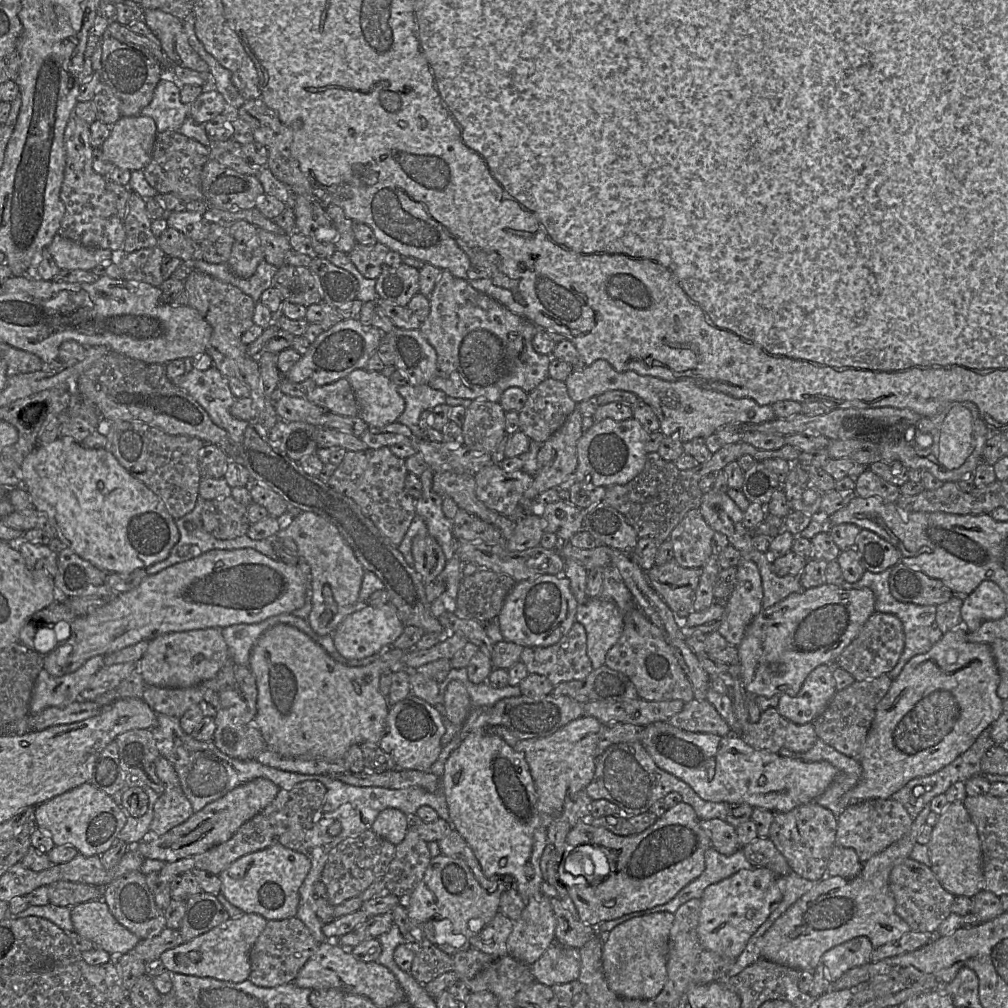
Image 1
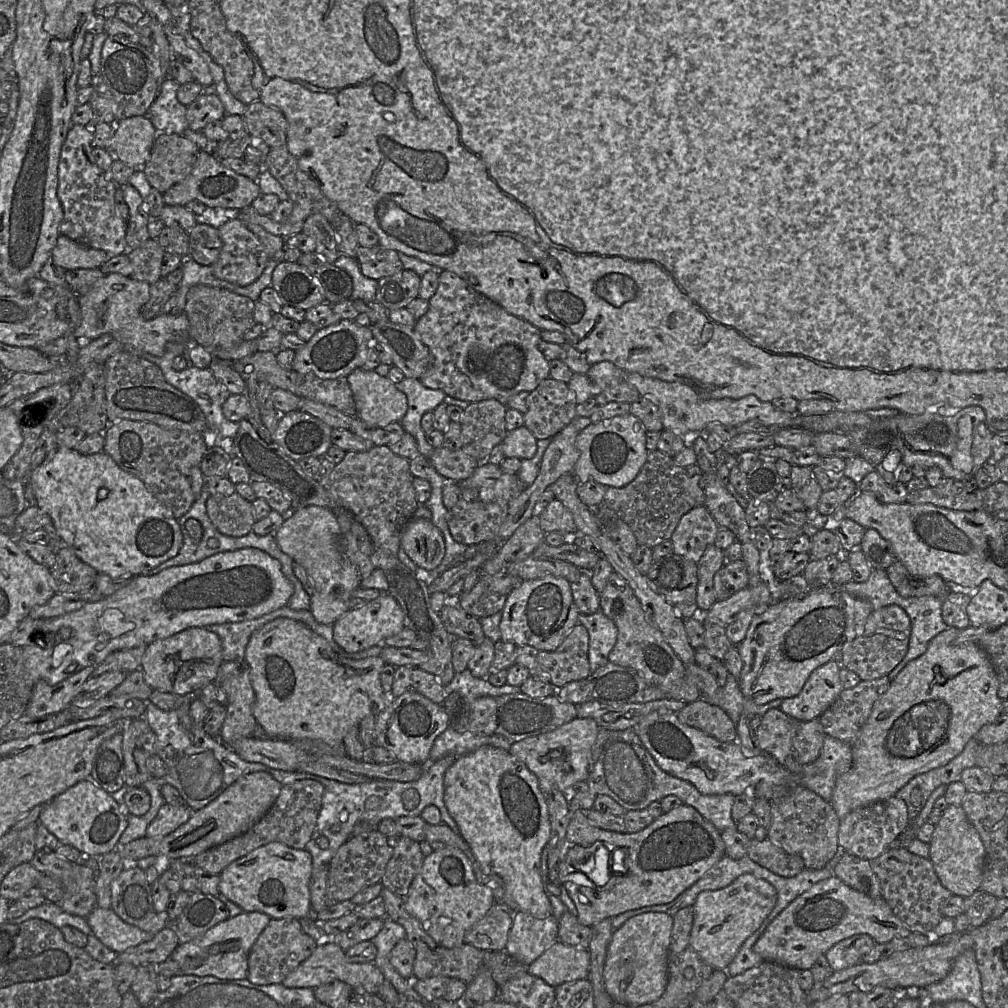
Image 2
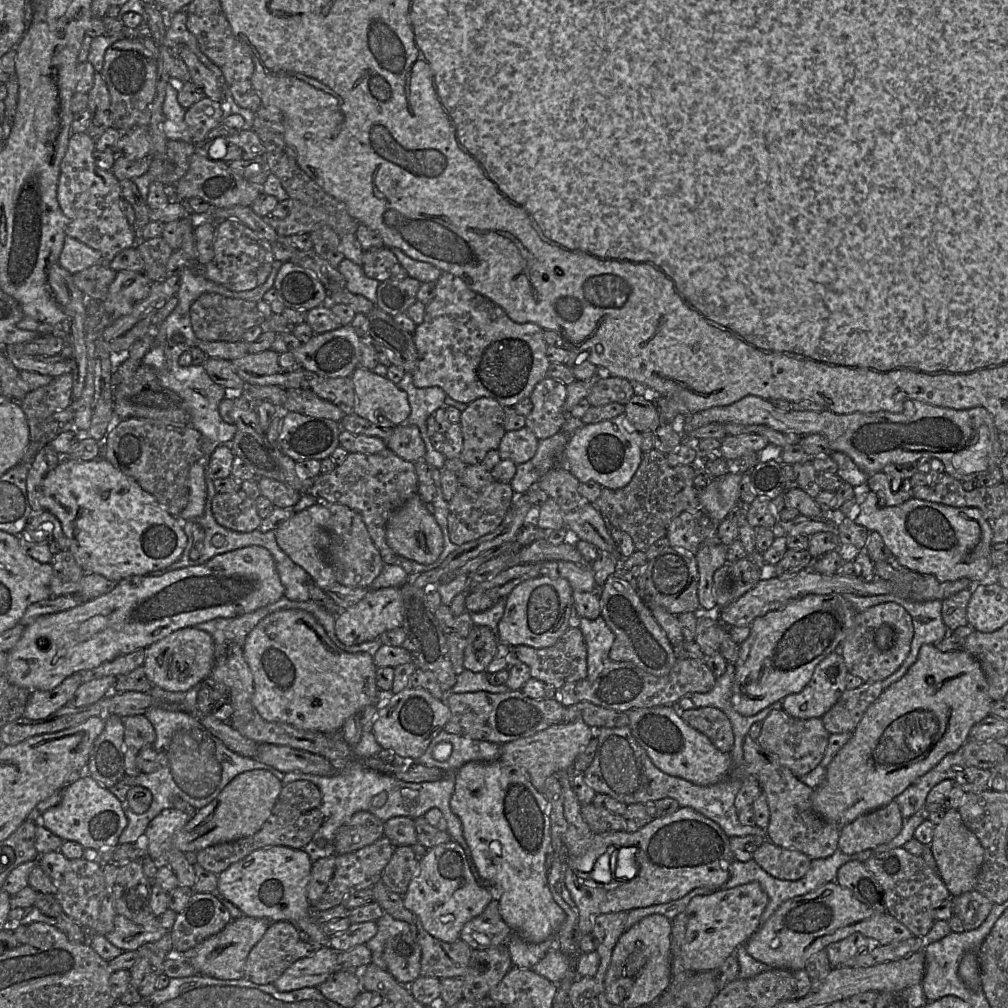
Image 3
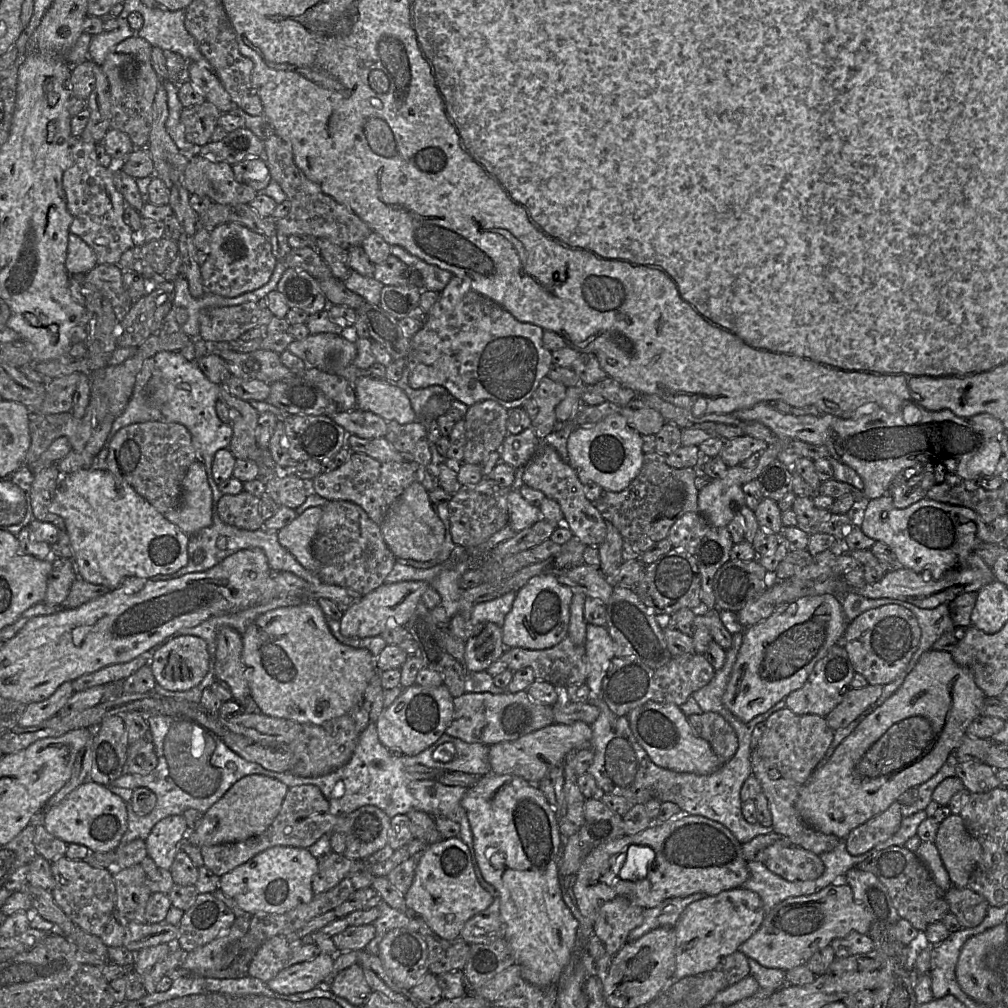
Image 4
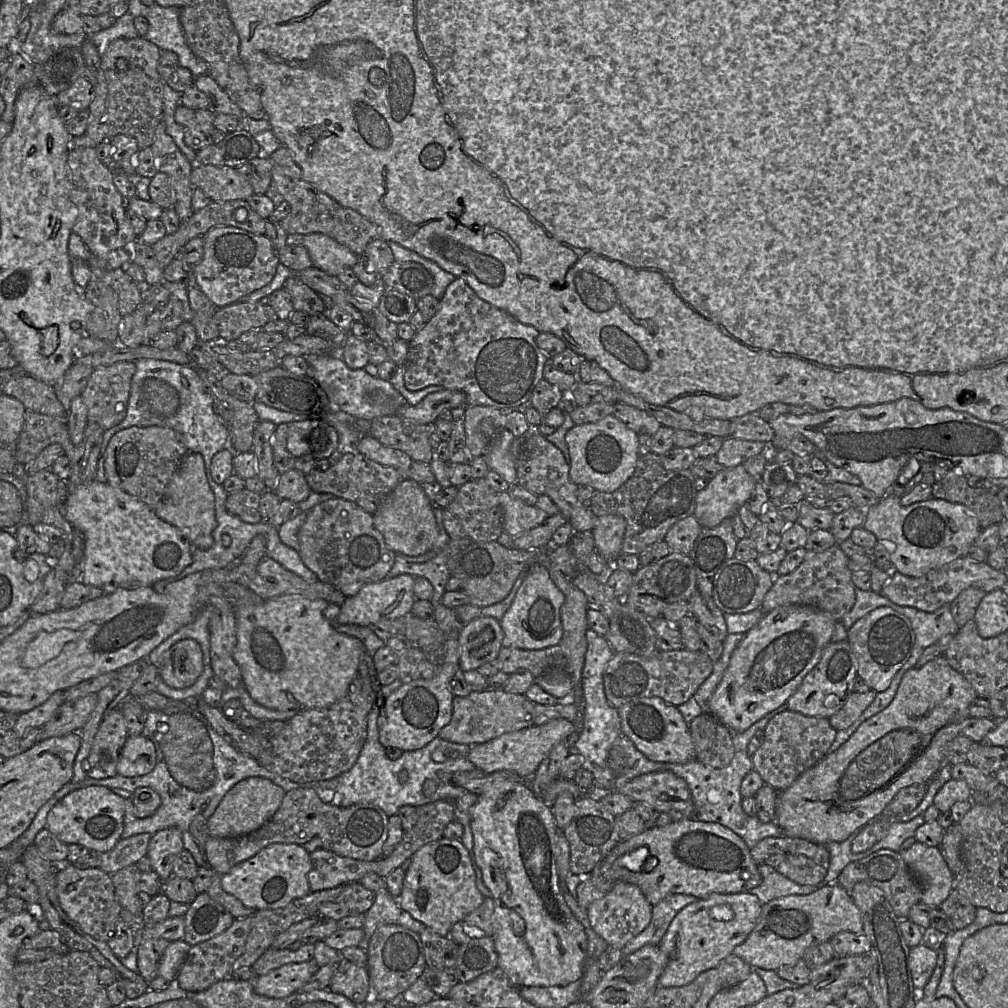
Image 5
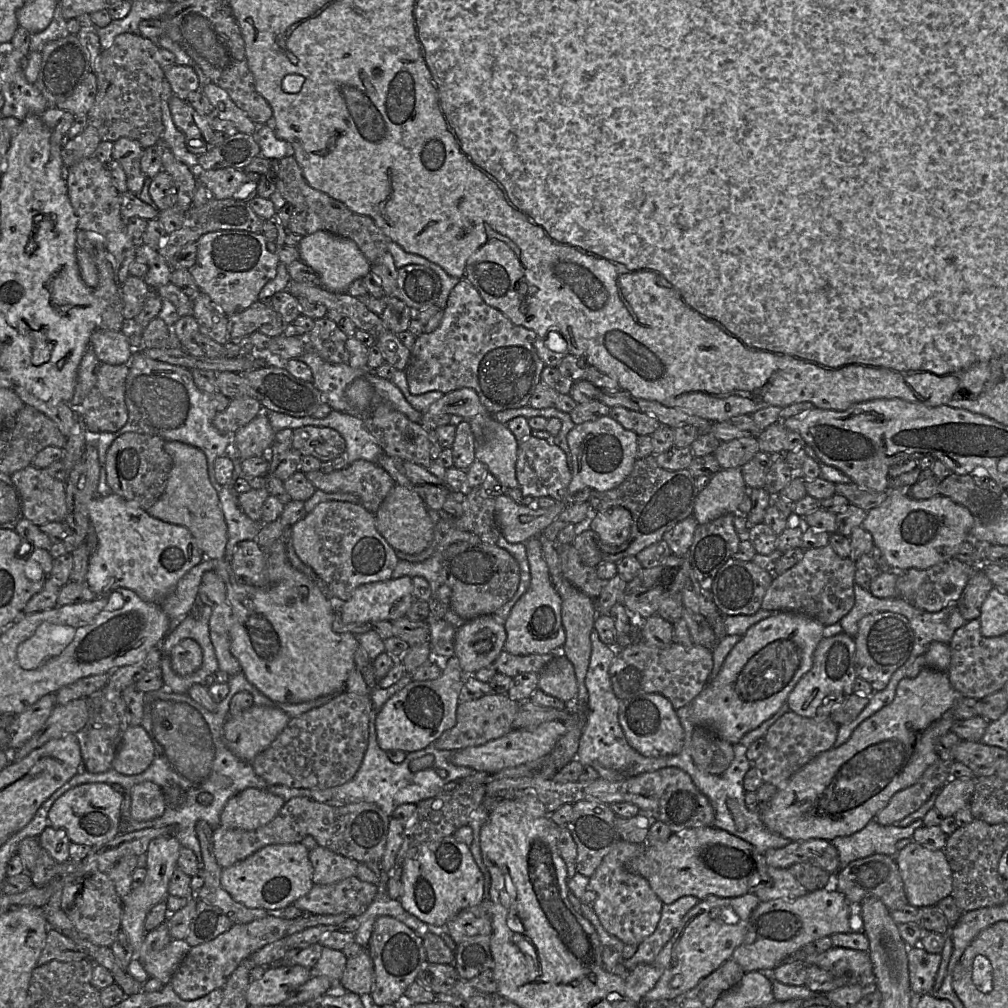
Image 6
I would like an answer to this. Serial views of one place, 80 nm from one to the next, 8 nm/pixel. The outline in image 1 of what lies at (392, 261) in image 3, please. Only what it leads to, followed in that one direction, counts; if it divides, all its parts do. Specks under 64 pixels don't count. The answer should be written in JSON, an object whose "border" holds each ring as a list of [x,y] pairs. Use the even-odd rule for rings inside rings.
{"border":[[[379,242],[374,245],[356,243],[347,254],[358,271],[367,279],[377,279],[382,269],[387,266],[398,266],[402,256]]]}

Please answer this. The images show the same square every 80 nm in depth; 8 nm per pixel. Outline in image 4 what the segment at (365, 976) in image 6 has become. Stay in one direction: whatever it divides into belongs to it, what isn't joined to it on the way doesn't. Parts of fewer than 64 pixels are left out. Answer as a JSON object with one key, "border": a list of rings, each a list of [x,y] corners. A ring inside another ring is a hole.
{"border":[[[357,963],[340,971],[323,987],[354,1006],[363,1006],[373,991],[365,979],[361,966]]]}

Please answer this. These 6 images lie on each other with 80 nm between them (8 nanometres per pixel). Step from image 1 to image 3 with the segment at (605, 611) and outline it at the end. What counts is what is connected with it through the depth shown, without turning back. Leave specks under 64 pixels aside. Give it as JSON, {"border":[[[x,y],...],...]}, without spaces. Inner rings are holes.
{"border":[[[602,616],[596,619],[577,617],[578,625],[587,646],[587,679],[594,681],[602,672],[606,662],[610,660],[609,652],[615,640],[615,635]]]}

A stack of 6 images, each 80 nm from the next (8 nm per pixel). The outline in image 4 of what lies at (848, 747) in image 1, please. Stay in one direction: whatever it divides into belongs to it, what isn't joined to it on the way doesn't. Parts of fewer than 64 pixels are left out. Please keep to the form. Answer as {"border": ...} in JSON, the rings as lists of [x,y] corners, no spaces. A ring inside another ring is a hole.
{"border":[[[871,684],[860,689],[850,688],[841,702],[825,717],[828,726],[833,731],[847,727],[878,700],[882,690],[883,686]]]}

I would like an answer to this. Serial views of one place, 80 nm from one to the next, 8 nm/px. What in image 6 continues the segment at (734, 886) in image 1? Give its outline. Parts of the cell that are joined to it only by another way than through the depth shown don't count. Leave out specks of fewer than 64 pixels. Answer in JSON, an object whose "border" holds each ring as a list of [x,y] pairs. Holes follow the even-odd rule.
{"border":[[[752,893],[730,898],[708,896],[699,900],[683,915],[679,926],[656,956],[653,964],[662,969],[662,974],[654,987],[645,994],[643,1001],[672,999],[695,987],[701,979],[730,959],[735,948],[742,944],[751,913],[759,903],[759,899]]]}

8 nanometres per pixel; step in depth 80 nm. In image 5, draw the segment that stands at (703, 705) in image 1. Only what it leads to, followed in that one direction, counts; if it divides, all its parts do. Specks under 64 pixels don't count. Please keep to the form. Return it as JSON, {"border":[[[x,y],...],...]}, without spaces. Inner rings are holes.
{"border":[[[702,713],[689,724],[695,759],[713,767],[726,767],[733,759],[733,736],[728,727],[709,713]]]}

